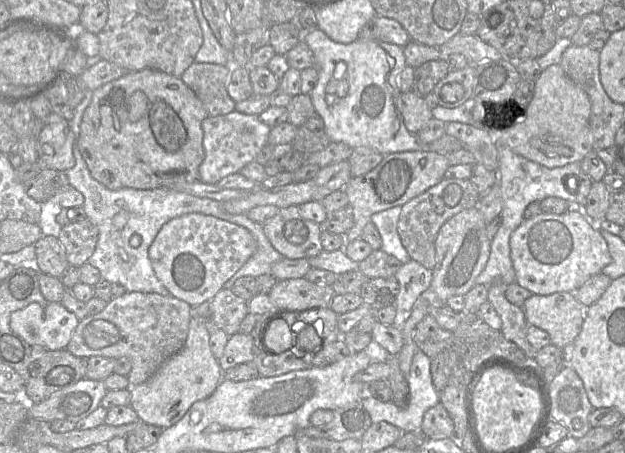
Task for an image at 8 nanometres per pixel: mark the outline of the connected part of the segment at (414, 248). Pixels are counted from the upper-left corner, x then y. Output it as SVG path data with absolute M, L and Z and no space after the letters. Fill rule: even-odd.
M444 178L405 203L399 216L397 231L410 258L432 271L436 263L435 241L440 228L459 212L476 207L481 196L470 179Z

